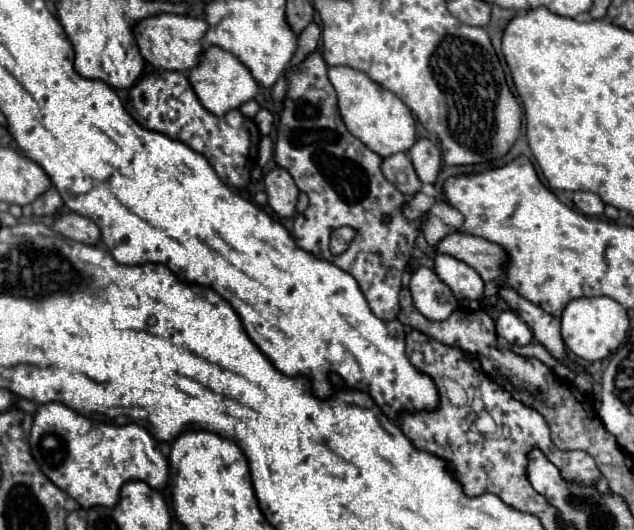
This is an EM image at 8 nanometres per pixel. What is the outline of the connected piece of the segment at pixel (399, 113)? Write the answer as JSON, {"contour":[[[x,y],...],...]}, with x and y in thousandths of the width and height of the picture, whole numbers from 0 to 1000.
{"contour":[[[519,126],[516,142],[528,164],[541,232],[547,236],[550,251],[566,258],[585,285],[598,289],[601,296],[614,296],[620,289],[642,285],[655,270],[655,225],[620,172],[554,126]]]}

